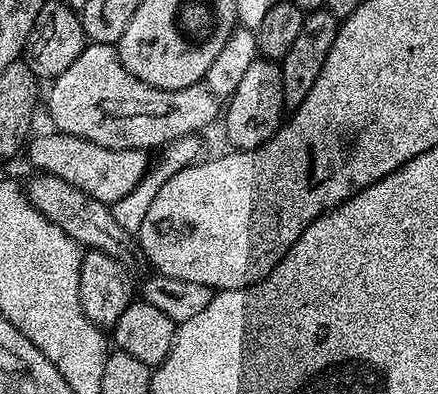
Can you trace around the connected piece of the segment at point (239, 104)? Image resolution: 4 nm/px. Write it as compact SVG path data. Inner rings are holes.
M254 59L252 65L248 65L240 85L236 85L236 93L230 95L224 107L226 139L230 142L229 146L240 151L251 151L264 145L282 126L282 111L286 110L281 66L272 59Z

